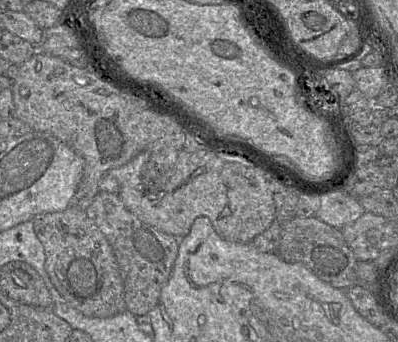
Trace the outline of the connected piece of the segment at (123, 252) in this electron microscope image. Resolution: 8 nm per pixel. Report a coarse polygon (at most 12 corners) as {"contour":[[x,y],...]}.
{"contour":[[99,191],[86,214],[113,249],[126,311],[147,315],[180,239]]}

